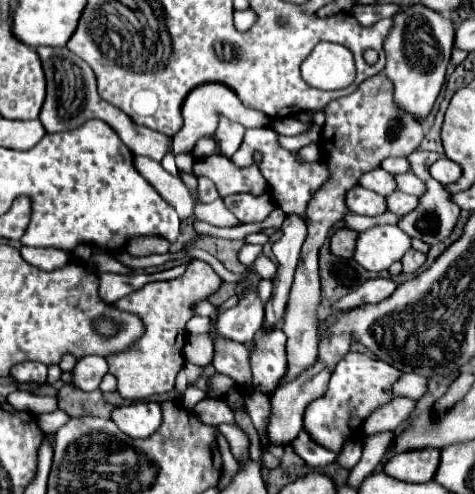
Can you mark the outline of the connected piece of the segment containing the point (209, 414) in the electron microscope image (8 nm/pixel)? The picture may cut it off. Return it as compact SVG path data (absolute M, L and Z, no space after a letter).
M205 398L201 400L193 412L197 414L197 418L205 424L235 424L235 416L233 410L227 406L225 400L213 400L213 398Z

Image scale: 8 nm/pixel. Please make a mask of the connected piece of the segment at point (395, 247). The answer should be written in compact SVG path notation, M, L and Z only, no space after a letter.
M397 224L373 226L357 236L353 258L365 270L381 272L387 270L395 260L411 248L409 236Z

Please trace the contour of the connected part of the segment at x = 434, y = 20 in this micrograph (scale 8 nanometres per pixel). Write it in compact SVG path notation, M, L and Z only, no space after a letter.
M423 4L403 6L393 16L393 26L385 38L385 74L395 84L395 102L405 112L425 118L445 82L445 70L453 48L453 20Z

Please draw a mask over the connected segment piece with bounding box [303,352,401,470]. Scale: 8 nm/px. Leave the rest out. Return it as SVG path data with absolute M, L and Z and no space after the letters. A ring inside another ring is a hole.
M347 352L339 360L339 364L335 366L327 392L307 406L305 416L303 416L303 430L317 444L321 444L327 450L333 450L335 454L339 454L337 464L341 468L351 470L361 460L363 450L359 450L359 444L363 444L363 440L361 438L347 440L347 438L355 436L361 430L361 422L377 406L391 400L391 384L399 376L401 376L401 372L397 372L397 368L393 368L387 362L373 360L373 358L369 358L367 354L361 354L361 352ZM343 442L345 442L345 446L343 446ZM341 446L343 446L343 450L341 450Z

